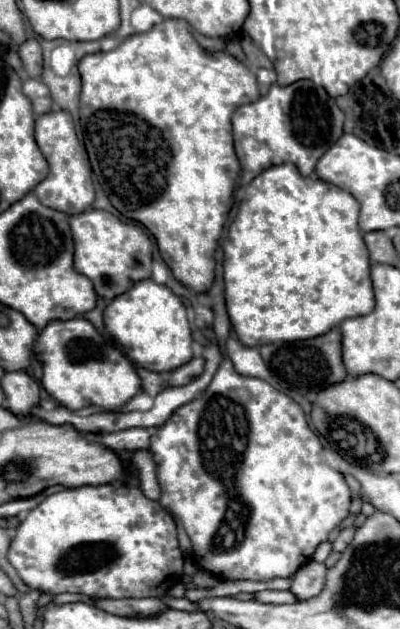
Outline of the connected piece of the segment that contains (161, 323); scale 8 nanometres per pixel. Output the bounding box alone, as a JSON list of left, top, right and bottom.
[103,279,193,373]

